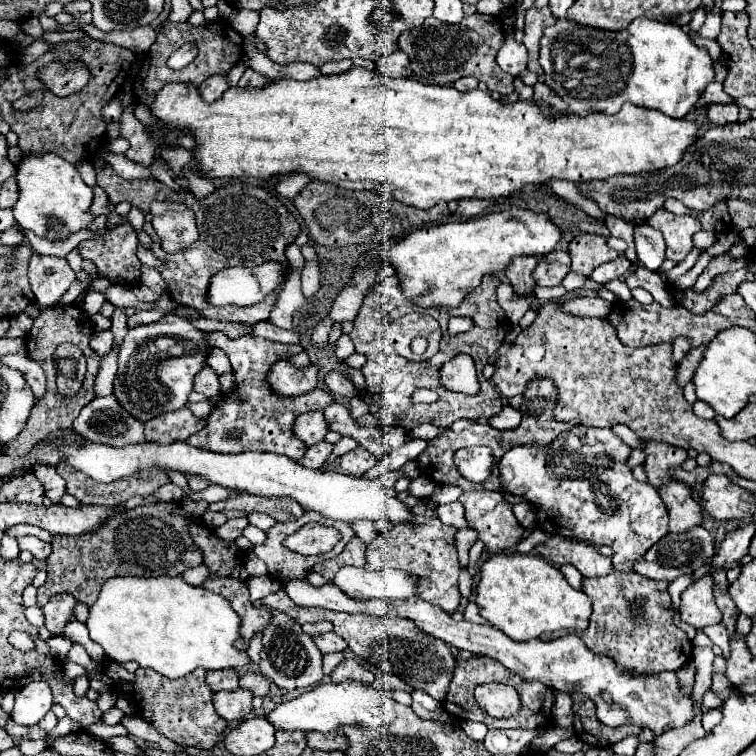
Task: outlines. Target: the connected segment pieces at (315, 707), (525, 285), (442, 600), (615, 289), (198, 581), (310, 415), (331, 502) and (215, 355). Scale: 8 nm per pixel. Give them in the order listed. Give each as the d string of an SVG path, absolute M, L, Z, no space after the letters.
M330 683L330 685L320 685L308 693L302 693L300 697L286 701L272 709L266 717L272 721L276 729L286 729L286 731L322 731L328 733L332 729L340 729L344 723L354 723L362 727L380 727L386 721L394 721L394 701L386 689L374 689L366 687L362 683Z
M518 257L516 261L512 261L512 265L508 265L506 277L518 295L530 295L532 293L532 289L534 289L532 271L534 271L536 263L538 263L536 257Z
M418 503L412 507L412 513L416 513L416 525L396 525L392 531L378 535L366 549L366 571L378 571L382 567L402 569L418 577L418 597L430 603L436 603L452 615L458 611L460 605L460 591L458 591L458 575L460 575L460 563L458 563L458 551L454 545L454 527L444 525L436 513L436 509L426 507L424 503Z
M616 279L616 281L608 281L608 285L604 285L604 287L606 287L608 291L612 291L620 301L630 301L630 299L632 299L628 285L626 285L624 281L620 281L620 279Z
M200 565L200 567L190 567L190 569L186 569L184 573L182 573L182 577L184 577L184 581L188 583L188 585L194 585L194 587L198 587L198 585L202 585L206 579L208 579L208 567L206 565Z
M308 411L304 415L300 415L294 421L294 433L296 437L300 437L300 441L304 441L308 447L316 445L318 441L324 439L324 435L328 433L328 425L324 421L322 411Z
M86 441L84 447L52 447L44 445L38 449L40 463L56 467L60 461L66 461L66 465L72 465L74 469L80 469L84 475L92 477L98 483L112 483L124 475L132 475L140 469L152 469L152 467L170 467L180 473L188 471L200 477L206 477L212 485L224 485L224 487L236 487L252 495L274 495L274 497L292 497L296 499L306 511L316 511L330 519L340 521L358 521L358 519L388 519L392 523L406 523L412 519L410 509L396 497L392 491L396 479L408 476L415 479L421 475L421 471L415 460L410 460L399 470L392 473L384 473L378 479L364 479L364 477L352 477L344 473L334 471L314 471L306 469L302 465L296 465L296 461L276 455L276 453L238 453L238 455L222 455L212 451L196 449L188 443L172 443L172 445L156 445L156 443L142 443L142 445L128 445L128 447L110 447L110 445L96 445Z
M212 347L212 349L208 351L208 365L210 365L218 375L222 375L222 373L226 373L226 371L232 369L232 367L230 367L230 361L228 361L228 355L224 355L224 351L218 349L218 347Z

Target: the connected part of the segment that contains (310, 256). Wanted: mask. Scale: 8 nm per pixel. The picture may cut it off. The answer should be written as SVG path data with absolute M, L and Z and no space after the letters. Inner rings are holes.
M309 244L301 247L306 265L301 273L302 292L309 301L320 288L320 269L314 248Z

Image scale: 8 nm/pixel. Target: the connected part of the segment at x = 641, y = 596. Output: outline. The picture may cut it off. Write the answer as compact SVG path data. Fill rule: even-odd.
M608 573L604 577L584 577L582 591L592 599L592 617L590 617L590 649L596 653L610 655L620 669L628 673L660 673L660 671L678 671L692 655L692 643L684 631L680 631L670 619L676 611L668 595L668 581L652 581L636 573Z

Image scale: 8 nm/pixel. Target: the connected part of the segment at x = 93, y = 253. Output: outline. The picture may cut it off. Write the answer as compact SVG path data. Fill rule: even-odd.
M124 223L116 229L80 243L80 255L96 263L98 275L104 275L114 285L136 287L140 283L140 261L136 257L136 231Z

